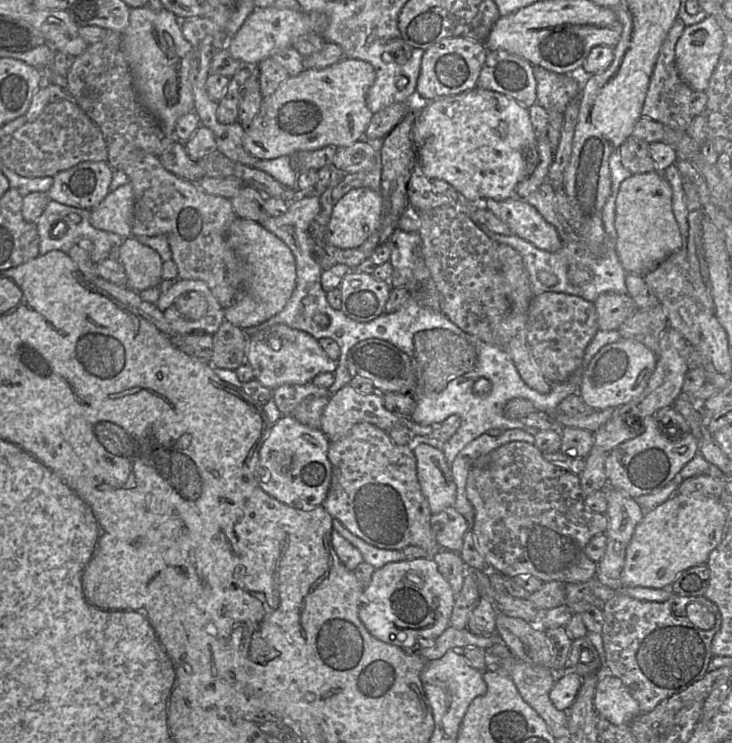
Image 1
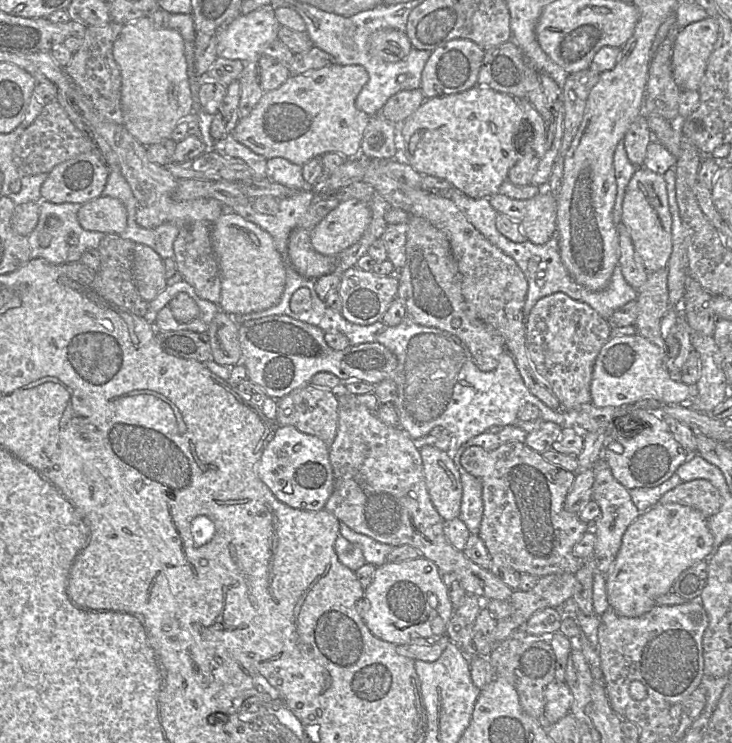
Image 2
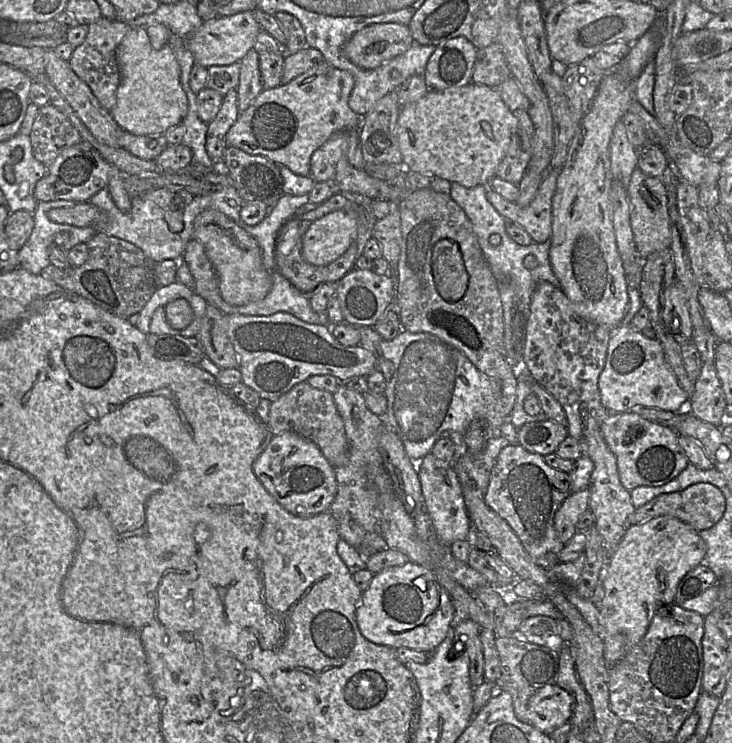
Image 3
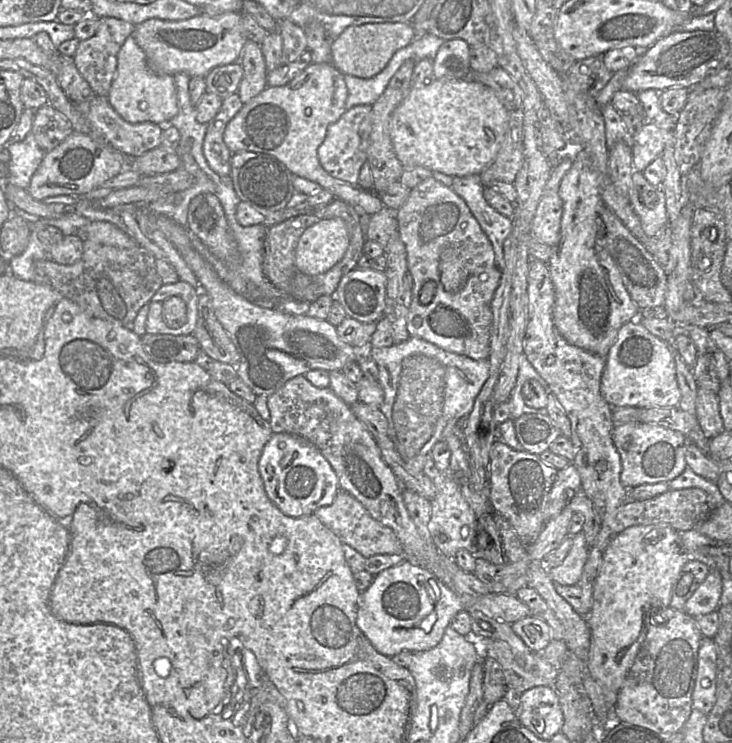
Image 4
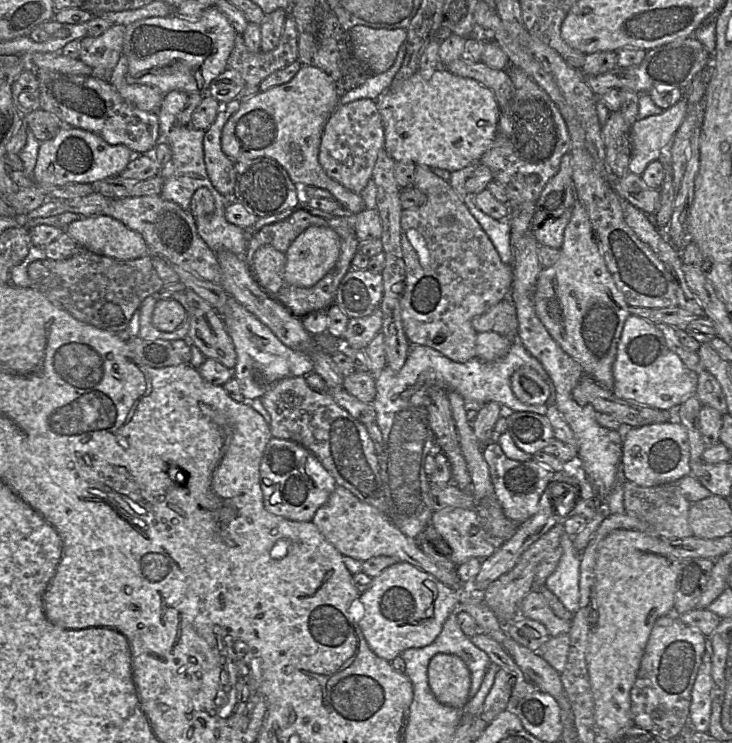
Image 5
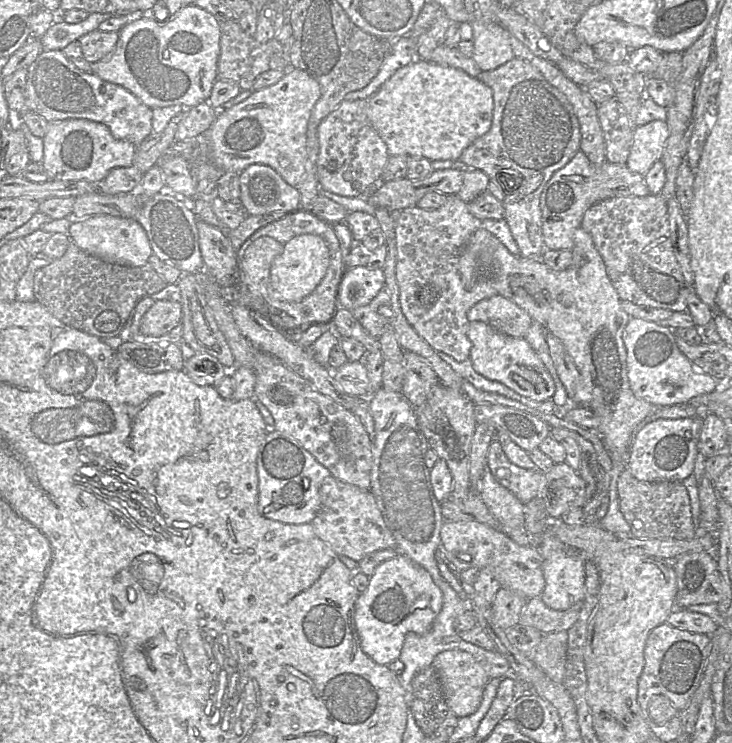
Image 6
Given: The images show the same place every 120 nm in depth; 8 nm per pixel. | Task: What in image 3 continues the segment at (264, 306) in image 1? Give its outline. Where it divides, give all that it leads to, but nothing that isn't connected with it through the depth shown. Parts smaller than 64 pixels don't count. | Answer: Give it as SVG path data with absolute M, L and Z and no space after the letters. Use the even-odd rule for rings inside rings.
M207 209L196 217L193 237L203 245L214 266L224 301L241 306L266 297L272 287L271 276L263 265L257 240L243 227L222 212Z

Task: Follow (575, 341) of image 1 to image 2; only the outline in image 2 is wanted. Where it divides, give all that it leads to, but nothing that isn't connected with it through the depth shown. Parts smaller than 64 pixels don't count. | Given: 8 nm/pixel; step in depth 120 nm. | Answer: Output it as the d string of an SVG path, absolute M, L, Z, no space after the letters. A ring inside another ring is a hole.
M557 292L539 299L526 320L528 355L542 380L564 411L591 403L591 380L596 358L611 338L611 327L588 304Z

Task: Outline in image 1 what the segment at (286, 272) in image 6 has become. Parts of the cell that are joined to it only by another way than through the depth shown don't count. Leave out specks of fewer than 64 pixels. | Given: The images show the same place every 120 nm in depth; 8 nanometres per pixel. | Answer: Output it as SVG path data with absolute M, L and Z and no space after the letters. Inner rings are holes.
M350 190L333 206L326 230L328 243L342 249L362 245L379 228L382 203L380 192Z

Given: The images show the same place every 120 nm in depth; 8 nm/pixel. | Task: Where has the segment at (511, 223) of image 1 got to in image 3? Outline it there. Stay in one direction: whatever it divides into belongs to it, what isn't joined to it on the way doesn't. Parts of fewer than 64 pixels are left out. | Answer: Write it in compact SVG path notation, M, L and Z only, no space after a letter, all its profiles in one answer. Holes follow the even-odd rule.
M550 168L547 171L534 199L526 207L505 200L490 188L487 199L503 218L522 227L534 243L544 243L552 235L552 199L560 170Z

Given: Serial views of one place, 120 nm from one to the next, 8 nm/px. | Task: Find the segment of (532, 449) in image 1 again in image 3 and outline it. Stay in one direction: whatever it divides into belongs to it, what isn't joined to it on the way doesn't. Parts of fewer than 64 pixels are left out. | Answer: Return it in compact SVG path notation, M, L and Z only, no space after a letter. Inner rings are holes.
M510 444L501 450L496 459L484 499L485 503L509 524L532 560L548 570L559 563L559 553L565 545L554 528L554 516L570 493L569 473L549 466L544 456L530 452L520 444Z

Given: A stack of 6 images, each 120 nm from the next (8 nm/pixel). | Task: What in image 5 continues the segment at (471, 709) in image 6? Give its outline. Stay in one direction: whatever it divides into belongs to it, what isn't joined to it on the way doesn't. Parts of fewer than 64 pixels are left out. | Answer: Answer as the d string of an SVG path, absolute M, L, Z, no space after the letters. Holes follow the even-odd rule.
M435 654L429 661L427 677L433 695L441 704L463 708L468 702L471 674L457 655Z

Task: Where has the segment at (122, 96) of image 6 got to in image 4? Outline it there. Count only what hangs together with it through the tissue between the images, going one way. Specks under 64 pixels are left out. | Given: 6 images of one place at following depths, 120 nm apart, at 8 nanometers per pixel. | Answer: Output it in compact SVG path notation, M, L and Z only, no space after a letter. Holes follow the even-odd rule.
M95 95L76 105L92 128L123 155L138 157L161 144L163 130L158 124L125 121L110 105L107 97Z

